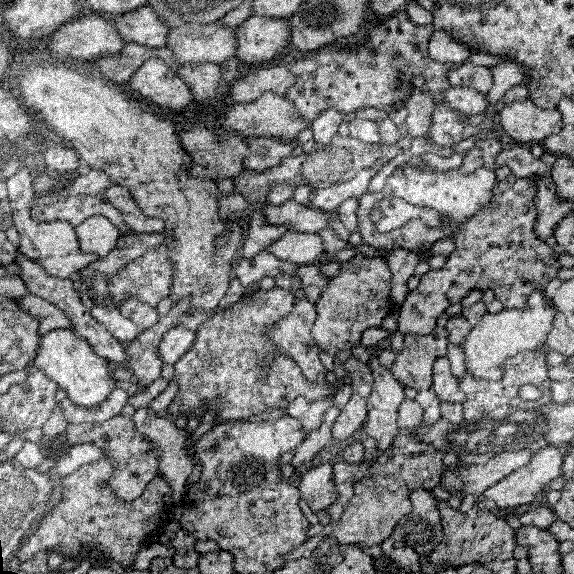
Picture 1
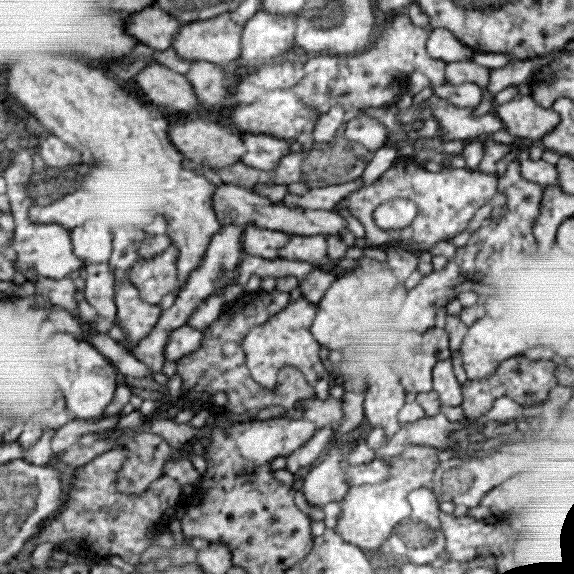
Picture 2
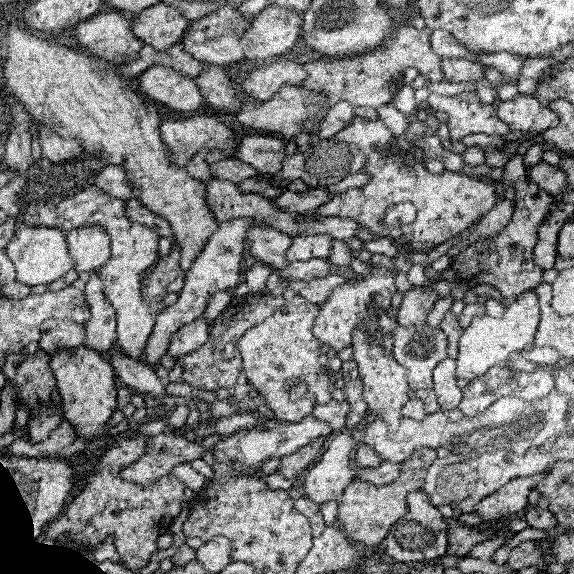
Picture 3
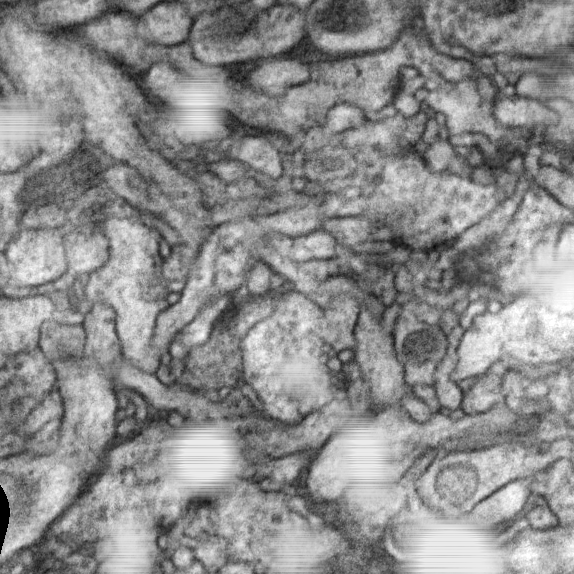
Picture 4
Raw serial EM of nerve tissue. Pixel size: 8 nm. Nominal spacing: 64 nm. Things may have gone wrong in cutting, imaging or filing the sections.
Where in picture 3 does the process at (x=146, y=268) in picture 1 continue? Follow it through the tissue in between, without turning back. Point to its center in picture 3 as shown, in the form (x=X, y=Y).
(x=168, y=278)

